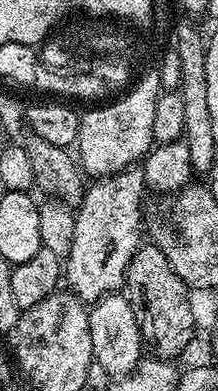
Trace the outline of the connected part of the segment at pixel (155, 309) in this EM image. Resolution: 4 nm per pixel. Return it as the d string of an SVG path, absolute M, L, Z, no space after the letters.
M142 244L134 252L128 265L126 294L129 299L144 298L144 310L139 311L140 336L153 355L165 360L176 357L192 342L192 329L196 326L196 314L188 299L190 287L170 268L166 256L154 244Z

